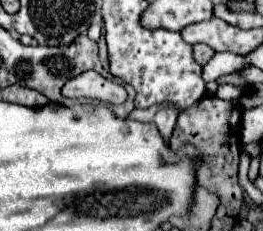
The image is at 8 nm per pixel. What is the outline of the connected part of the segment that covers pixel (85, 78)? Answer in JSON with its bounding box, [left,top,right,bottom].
[63,71,127,105]

